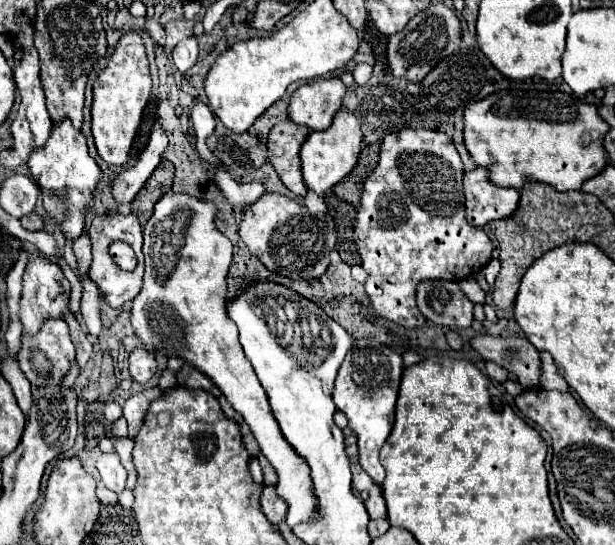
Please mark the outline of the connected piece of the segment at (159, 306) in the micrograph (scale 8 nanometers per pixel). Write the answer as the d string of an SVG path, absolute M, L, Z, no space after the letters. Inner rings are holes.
M167 193L157 201L151 219L143 227L145 281L133 301L131 325L149 351L161 351L167 357L179 355L213 379L233 409L243 415L263 455L279 475L277 493L289 503L285 523L293 527L315 515L317 497L313 495L309 467L283 439L267 395L243 355L235 323L227 317L227 273L233 261L233 243L217 231L213 219L215 205L197 197Z

